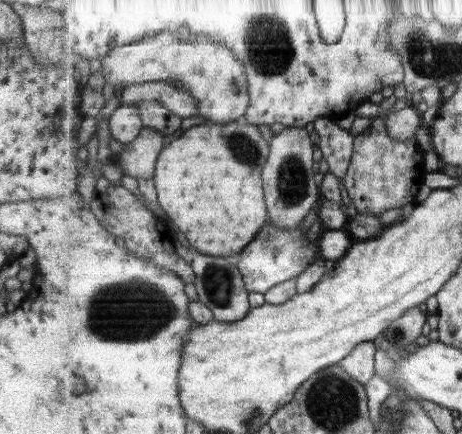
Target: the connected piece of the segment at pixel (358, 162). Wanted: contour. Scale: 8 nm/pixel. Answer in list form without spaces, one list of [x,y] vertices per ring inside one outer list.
[[[377,116],[367,131],[356,136],[356,152],[346,187],[357,209],[373,216],[383,215],[389,209],[401,208],[421,193],[427,183],[427,150],[417,138],[398,140],[390,132],[387,117]]]

